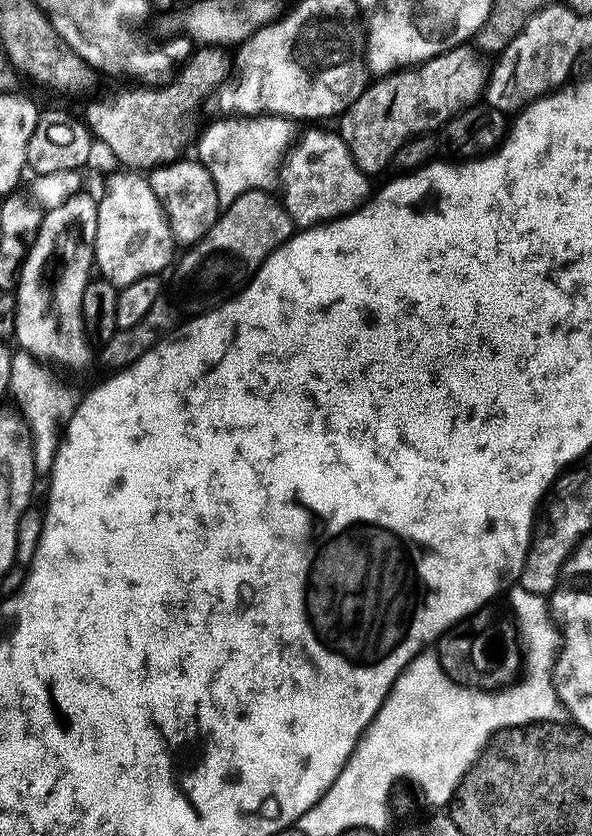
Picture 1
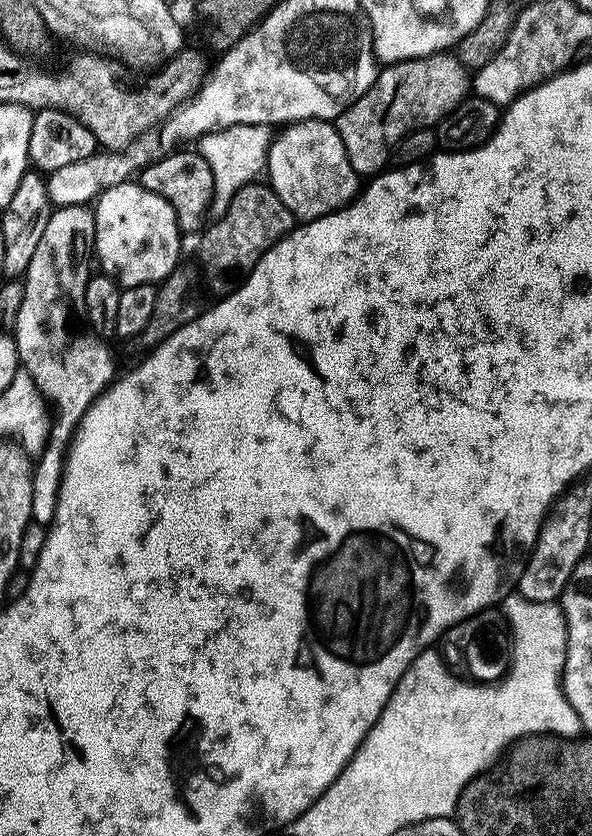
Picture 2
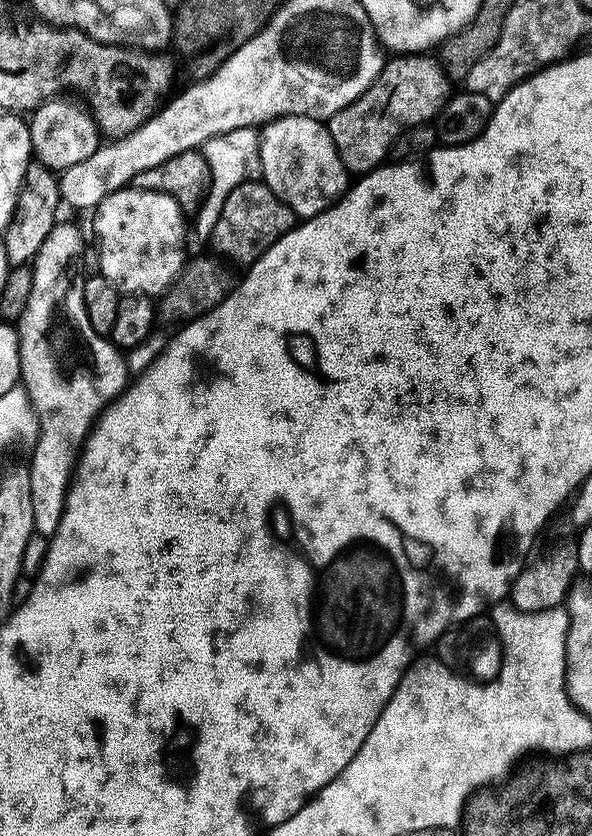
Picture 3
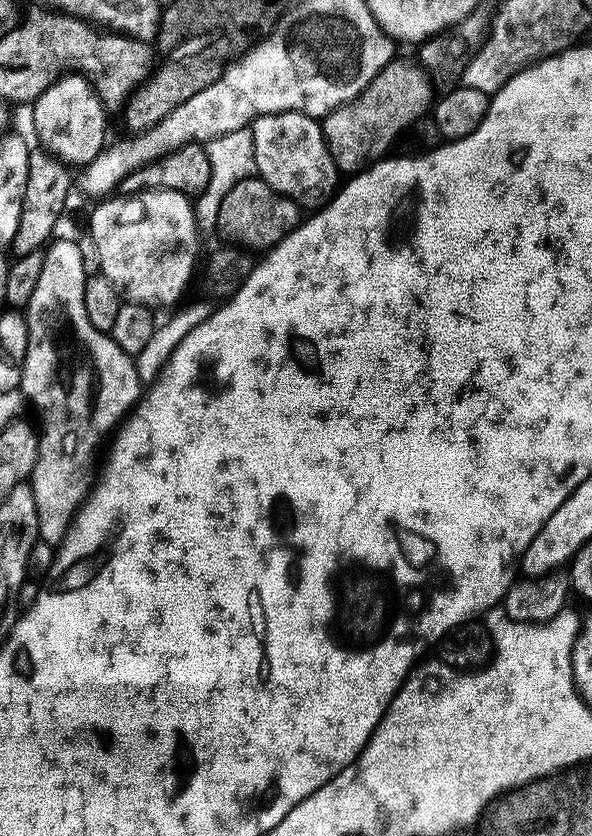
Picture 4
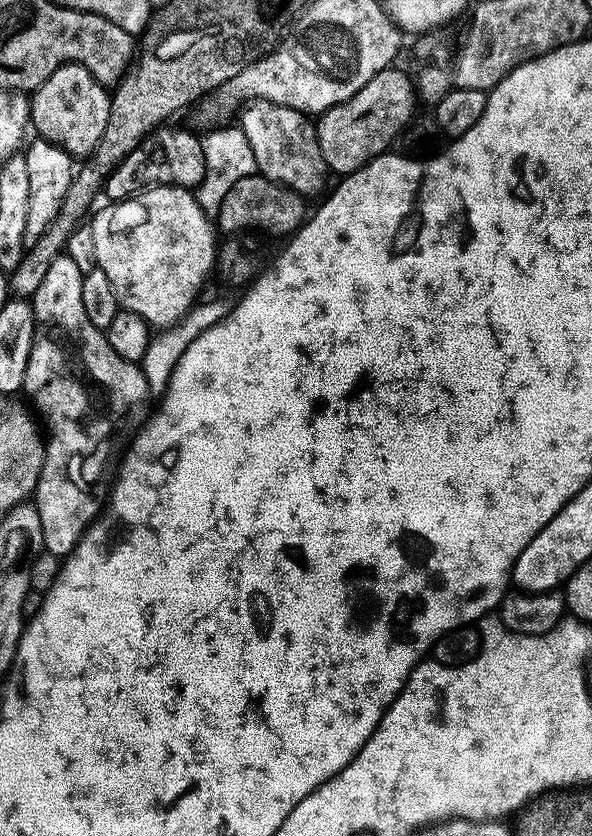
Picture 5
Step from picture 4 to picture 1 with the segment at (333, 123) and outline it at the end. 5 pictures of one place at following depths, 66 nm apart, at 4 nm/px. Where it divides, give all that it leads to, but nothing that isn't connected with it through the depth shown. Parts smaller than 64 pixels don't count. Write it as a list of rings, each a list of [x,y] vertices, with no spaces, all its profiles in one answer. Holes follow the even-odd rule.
[[[471,47],[449,48],[419,66],[409,66],[373,79],[338,120],[338,134],[346,142],[356,165],[366,174],[372,174],[376,164],[387,169],[393,154],[407,140],[435,133],[435,128],[475,105],[486,87],[486,64],[484,68],[478,59]]]

